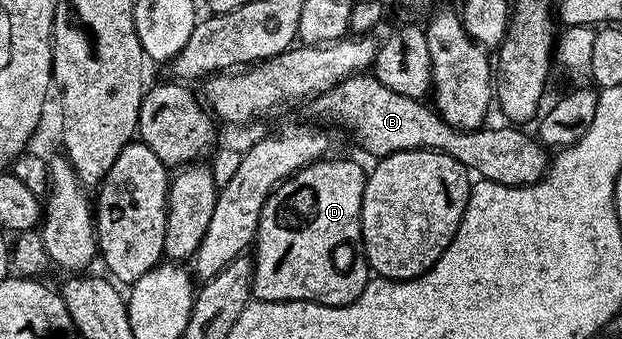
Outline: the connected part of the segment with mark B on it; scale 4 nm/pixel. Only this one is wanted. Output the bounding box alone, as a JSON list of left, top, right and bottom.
[321,73,549,186]

